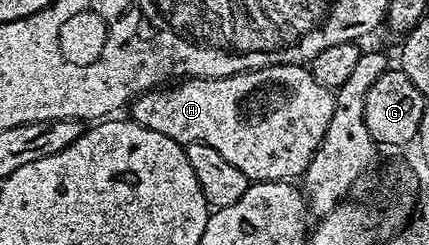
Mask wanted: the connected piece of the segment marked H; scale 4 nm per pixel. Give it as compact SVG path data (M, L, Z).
M271 65L261 69L248 69L245 73L235 73L229 77L193 77L181 80L171 87L151 89L130 102L130 110L132 109L130 117L131 120L137 121L142 127L150 127L150 131L158 131L158 135L166 135L182 146L187 147L197 141L214 147L214 151L218 151L218 155L223 155L230 163L234 163L234 167L238 167L238 171L242 171L242 175L246 175L249 182L286 181L299 178L306 171L310 159L316 154L322 139L326 135L326 127L330 127L330 115L334 115L335 106L335 92L327 89L322 83L318 83L318 79L314 79L311 68L304 65Z

